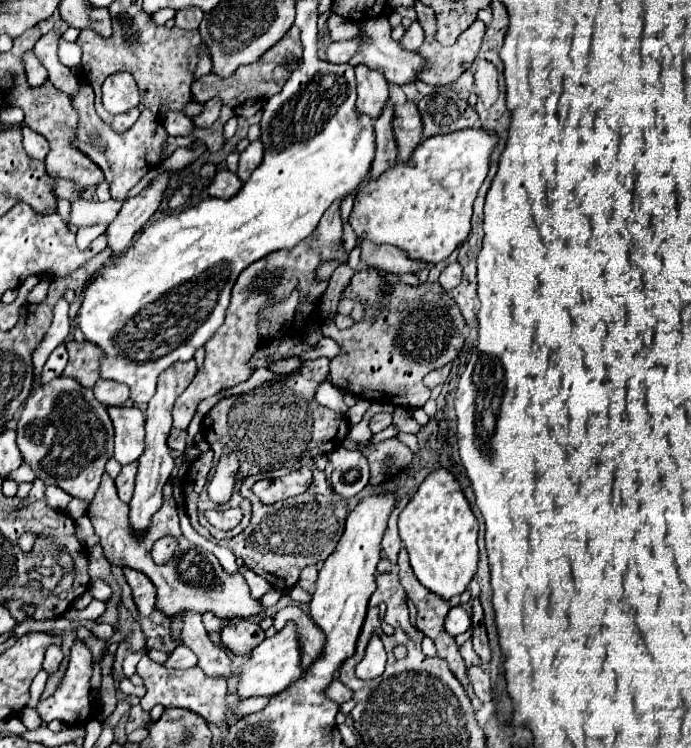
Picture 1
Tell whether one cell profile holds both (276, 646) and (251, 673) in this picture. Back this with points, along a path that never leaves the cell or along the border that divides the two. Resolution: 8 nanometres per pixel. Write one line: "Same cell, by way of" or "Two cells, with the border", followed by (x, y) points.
Same cell, by way of (257, 670)

